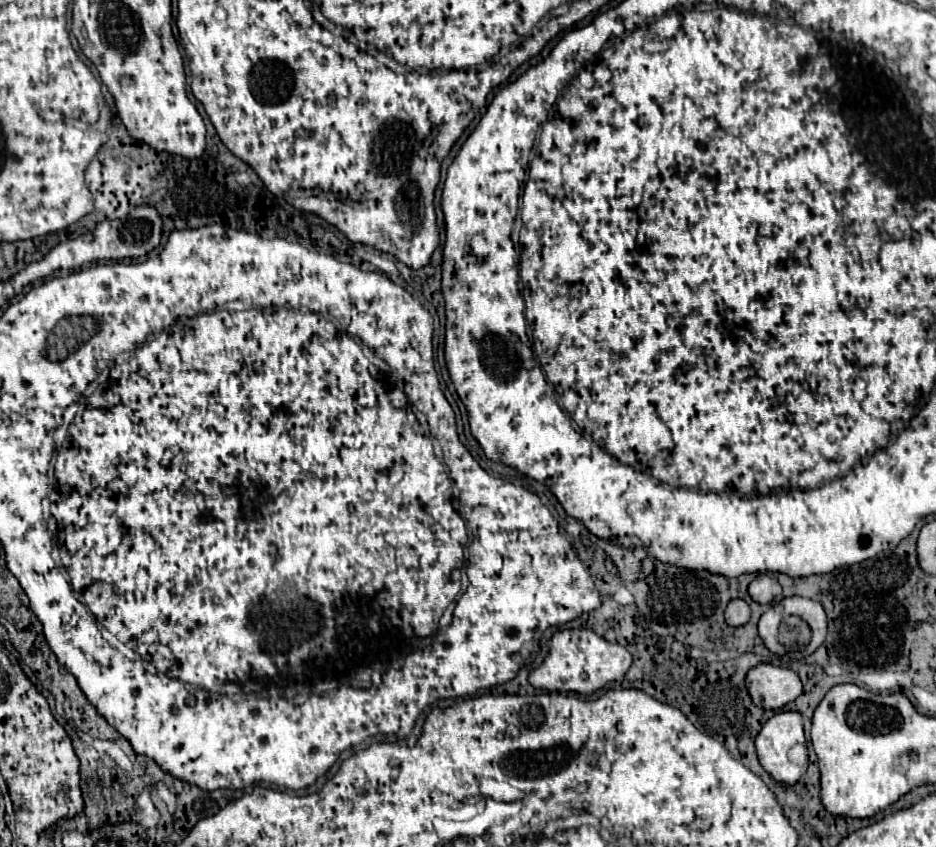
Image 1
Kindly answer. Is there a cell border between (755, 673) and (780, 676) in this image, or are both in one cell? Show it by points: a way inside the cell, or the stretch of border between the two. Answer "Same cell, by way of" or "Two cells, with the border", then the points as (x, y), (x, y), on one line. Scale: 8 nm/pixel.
Same cell, by way of (768, 673)

